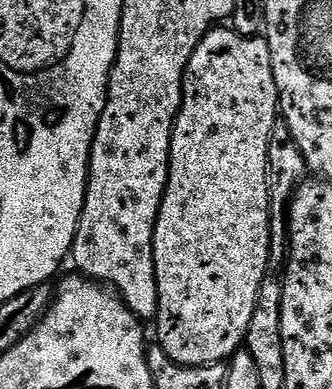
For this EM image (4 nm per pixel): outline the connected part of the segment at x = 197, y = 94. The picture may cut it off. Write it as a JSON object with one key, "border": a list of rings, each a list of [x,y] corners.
{"border":[[[233,28],[210,30],[201,40],[201,44],[197,44],[183,76],[183,103],[179,115],[175,118],[175,127],[171,129],[171,174],[167,177],[167,187],[155,225],[155,275],[159,285],[157,342],[168,358],[181,366],[212,366],[214,362],[226,363],[247,341],[249,319],[253,316],[253,308],[257,304],[257,288],[261,288],[261,280],[265,276],[265,268],[271,255],[271,201],[267,183],[267,153],[278,110],[279,93],[266,37],[246,38]]]}

